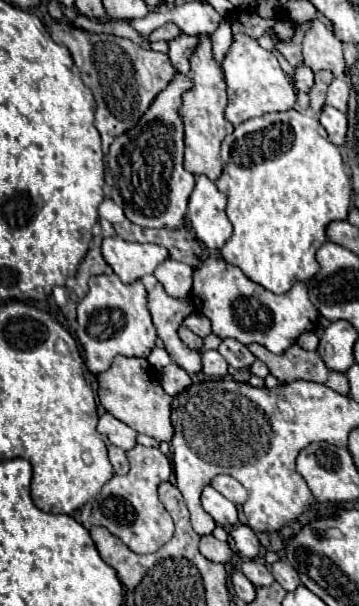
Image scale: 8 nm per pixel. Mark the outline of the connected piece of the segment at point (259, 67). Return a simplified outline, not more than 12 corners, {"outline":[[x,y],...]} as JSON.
{"outline":[[246,34],[222,66],[238,126],[296,104],[278,58]]}

